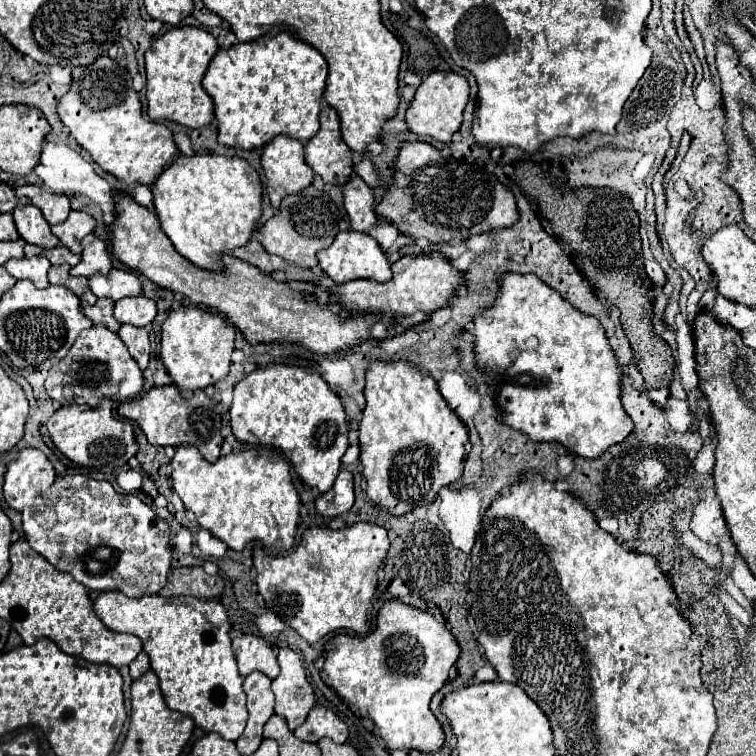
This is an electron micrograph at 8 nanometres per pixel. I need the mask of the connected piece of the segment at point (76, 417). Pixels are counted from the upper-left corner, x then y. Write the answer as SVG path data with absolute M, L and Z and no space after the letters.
M102 399L102 403L94 409L82 407L82 405L70 405L60 407L50 421L46 423L48 433L52 437L52 443L58 447L60 453L64 453L70 461L94 467L98 471L114 471L130 461L138 453L138 443L134 437L134 429L130 421L116 419L112 413L112 401Z

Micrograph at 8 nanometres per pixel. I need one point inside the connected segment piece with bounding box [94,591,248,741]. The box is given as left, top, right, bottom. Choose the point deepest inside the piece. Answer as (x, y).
(187, 639)

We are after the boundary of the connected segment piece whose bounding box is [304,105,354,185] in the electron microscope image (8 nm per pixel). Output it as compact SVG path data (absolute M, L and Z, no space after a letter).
M324 107L320 111L320 131L308 141L306 163L318 173L324 183L346 185L352 169L352 151L342 141L340 121L332 107Z

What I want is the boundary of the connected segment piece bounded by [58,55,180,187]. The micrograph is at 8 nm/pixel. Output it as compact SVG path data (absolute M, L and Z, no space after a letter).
M104 55L90 67L74 67L72 77L74 83L70 93L64 95L58 105L58 115L70 135L106 173L114 175L128 187L136 183L152 187L180 151L168 127L142 117L142 103L132 87L128 71L120 69L116 61Z

